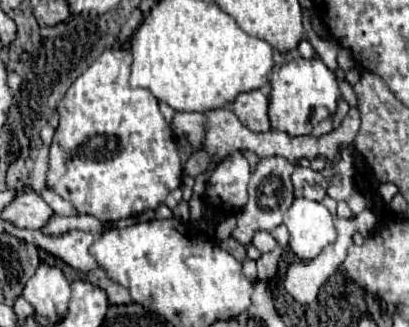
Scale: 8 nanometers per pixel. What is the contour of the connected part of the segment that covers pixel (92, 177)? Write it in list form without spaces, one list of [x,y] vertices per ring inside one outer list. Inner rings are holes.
[[[106,49],[66,91],[58,103],[60,123],[54,131],[48,157],[46,183],[62,199],[70,201],[78,213],[94,215],[102,221],[120,221],[144,209],[156,209],[170,191],[182,183],[182,162],[172,129],[164,121],[156,97],[148,89],[130,87],[132,53],[126,49]]]

